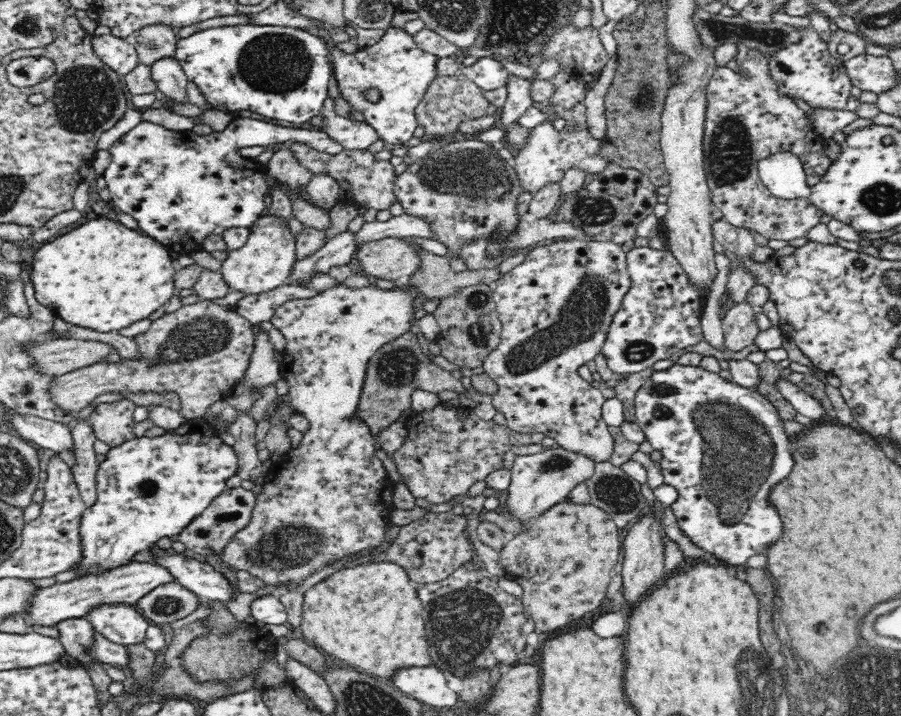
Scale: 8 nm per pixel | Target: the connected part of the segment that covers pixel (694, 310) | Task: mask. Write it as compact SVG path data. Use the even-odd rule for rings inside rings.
M632 246L626 254L626 266L633 283L614 314L601 348L615 375L640 372L703 339L700 292L689 283L689 277L670 251Z

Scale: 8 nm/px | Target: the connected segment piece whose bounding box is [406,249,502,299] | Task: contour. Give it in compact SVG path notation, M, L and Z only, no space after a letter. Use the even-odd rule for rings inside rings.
M424 249L421 250L420 257L418 270L406 279L421 288L422 295L428 299L452 296L460 288L489 285L502 276L499 269L453 272L447 255L434 255Z

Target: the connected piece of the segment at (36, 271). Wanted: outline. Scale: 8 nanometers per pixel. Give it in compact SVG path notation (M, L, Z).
M104 216L88 219L78 227L72 229L66 234L62 234L53 241L44 242L43 246L35 253L32 264L32 274L30 281L34 285L35 297L40 304L49 308L51 312L58 318L66 321L66 323L76 326L82 326L82 328L90 328L92 331L98 332L116 332L121 328L129 327L130 324L137 322L138 320L145 320L150 314L160 308L162 304L168 302L172 296L177 294L177 290L174 286L174 267L172 267L172 256L169 250L157 240L154 240L151 236L148 236L142 230L130 229L120 223L118 220L114 221Z

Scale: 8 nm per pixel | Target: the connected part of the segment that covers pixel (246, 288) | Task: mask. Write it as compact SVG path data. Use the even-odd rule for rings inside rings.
M264 214L264 218L257 220L249 229L246 244L231 250L219 269L228 288L242 292L243 296L265 293L287 284L297 258L294 236L282 220Z

